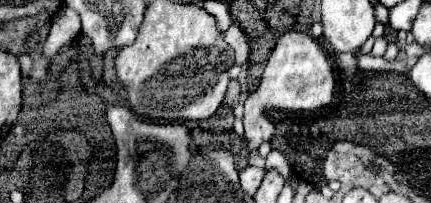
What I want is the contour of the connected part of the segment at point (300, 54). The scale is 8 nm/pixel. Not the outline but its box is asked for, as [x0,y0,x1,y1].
[243,32,335,150]

